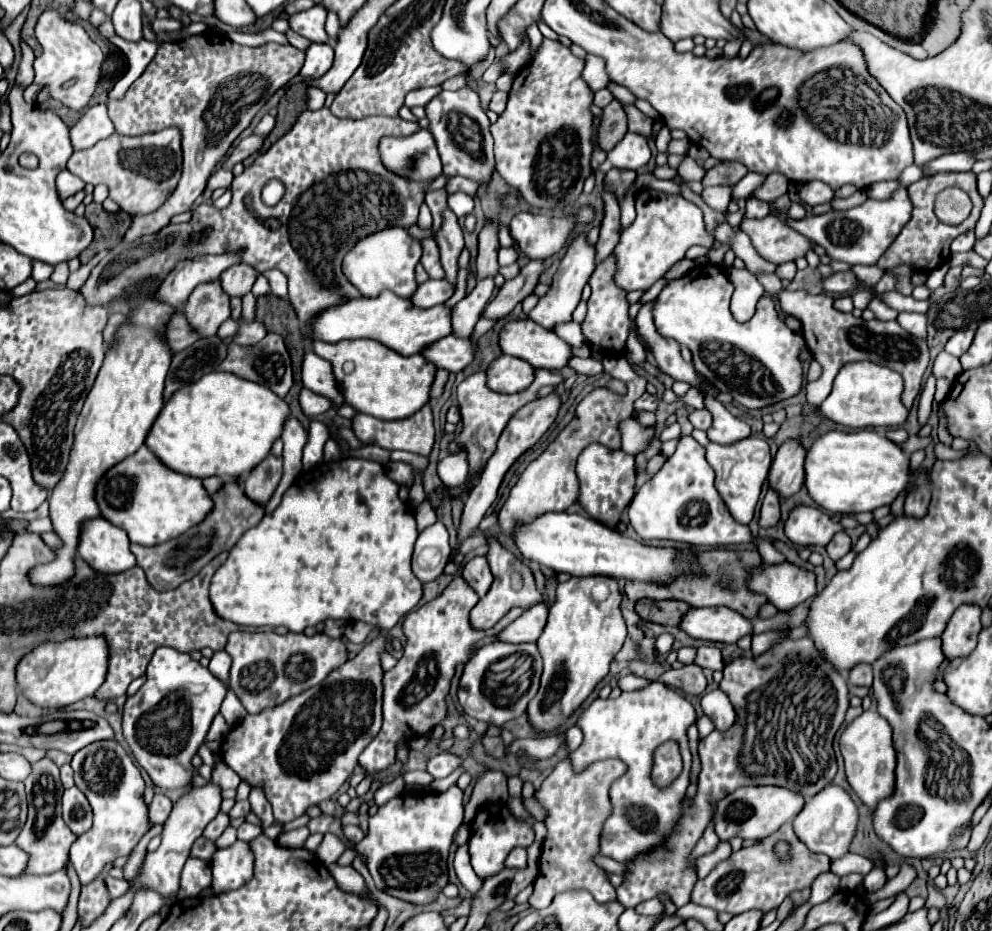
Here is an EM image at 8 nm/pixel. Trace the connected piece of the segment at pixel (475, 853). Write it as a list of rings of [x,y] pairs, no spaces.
[[[483,803],[471,823],[471,837],[469,837],[469,855],[471,865],[475,873],[481,879],[497,875],[501,869],[505,869],[505,857],[515,847],[529,847],[535,839],[533,827],[521,819],[517,819],[507,803]]]

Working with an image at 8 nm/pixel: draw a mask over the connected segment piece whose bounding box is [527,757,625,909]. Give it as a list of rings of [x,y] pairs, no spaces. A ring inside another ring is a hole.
[[[565,757],[543,781],[541,789],[535,793],[535,799],[549,813],[545,819],[549,833],[543,843],[543,853],[539,859],[539,875],[533,883],[533,893],[527,901],[533,909],[543,909],[553,901],[557,893],[571,889],[589,891],[597,903],[615,901],[615,887],[609,883],[607,873],[593,863],[593,857],[599,855],[601,825],[611,813],[609,785],[623,773],[625,765],[617,759],[597,761],[589,765],[583,773],[575,773],[571,769],[569,759]]]

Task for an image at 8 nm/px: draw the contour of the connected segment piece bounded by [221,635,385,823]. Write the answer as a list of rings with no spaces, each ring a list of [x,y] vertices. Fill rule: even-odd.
[[[379,635],[341,669],[333,671],[319,687],[307,689],[259,715],[247,715],[225,737],[221,759],[241,779],[263,787],[279,823],[293,821],[309,805],[335,797],[353,773],[361,749],[379,733],[383,701],[379,653],[383,649],[385,641]]]

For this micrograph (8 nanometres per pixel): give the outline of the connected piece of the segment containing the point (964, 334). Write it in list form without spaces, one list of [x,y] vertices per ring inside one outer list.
[[[961,329],[957,331],[945,345],[945,351],[955,355],[955,357],[961,357],[969,347],[971,347],[971,341],[973,341],[973,335],[975,331],[973,329]]]

